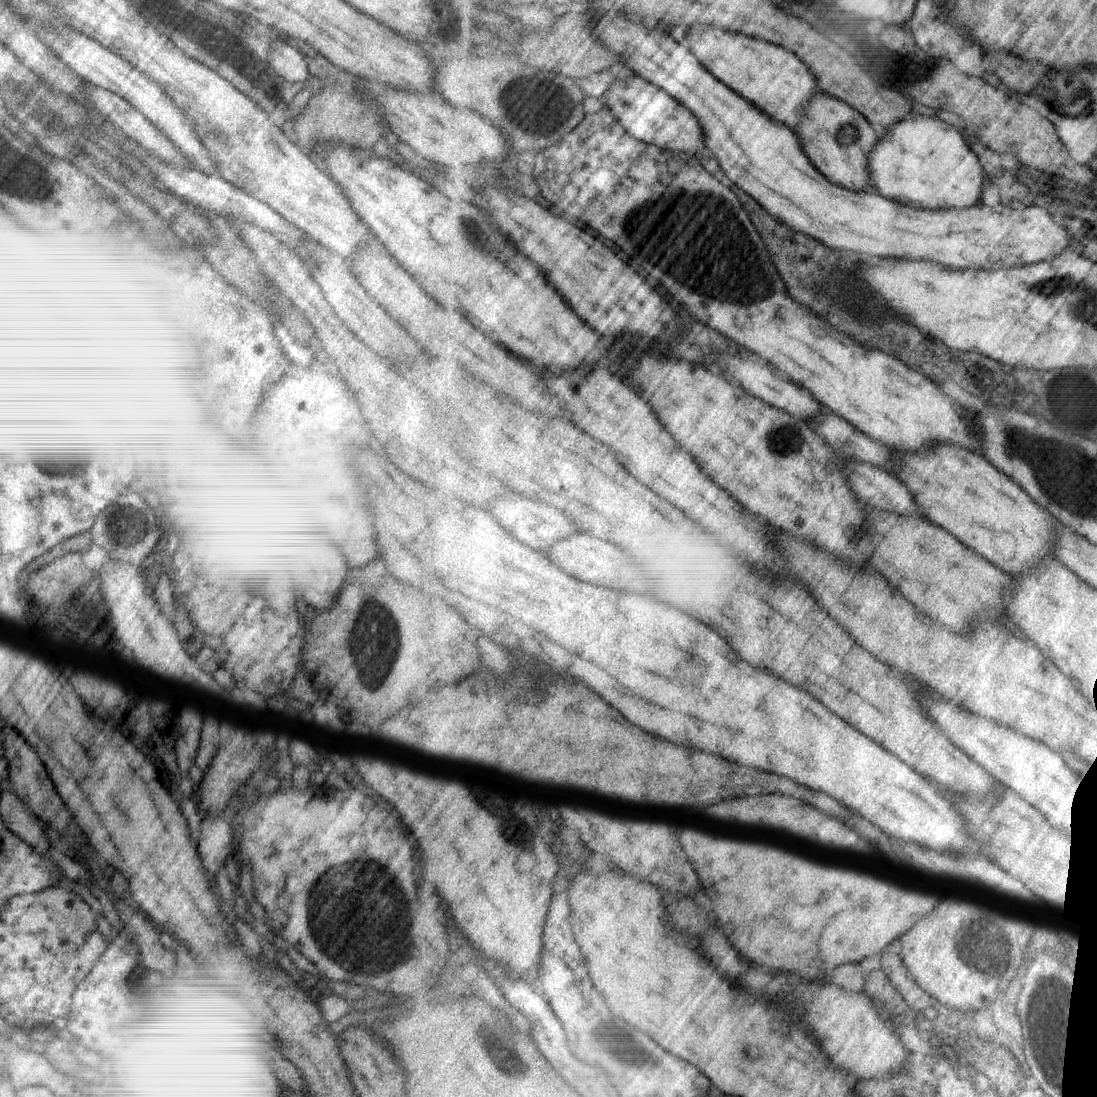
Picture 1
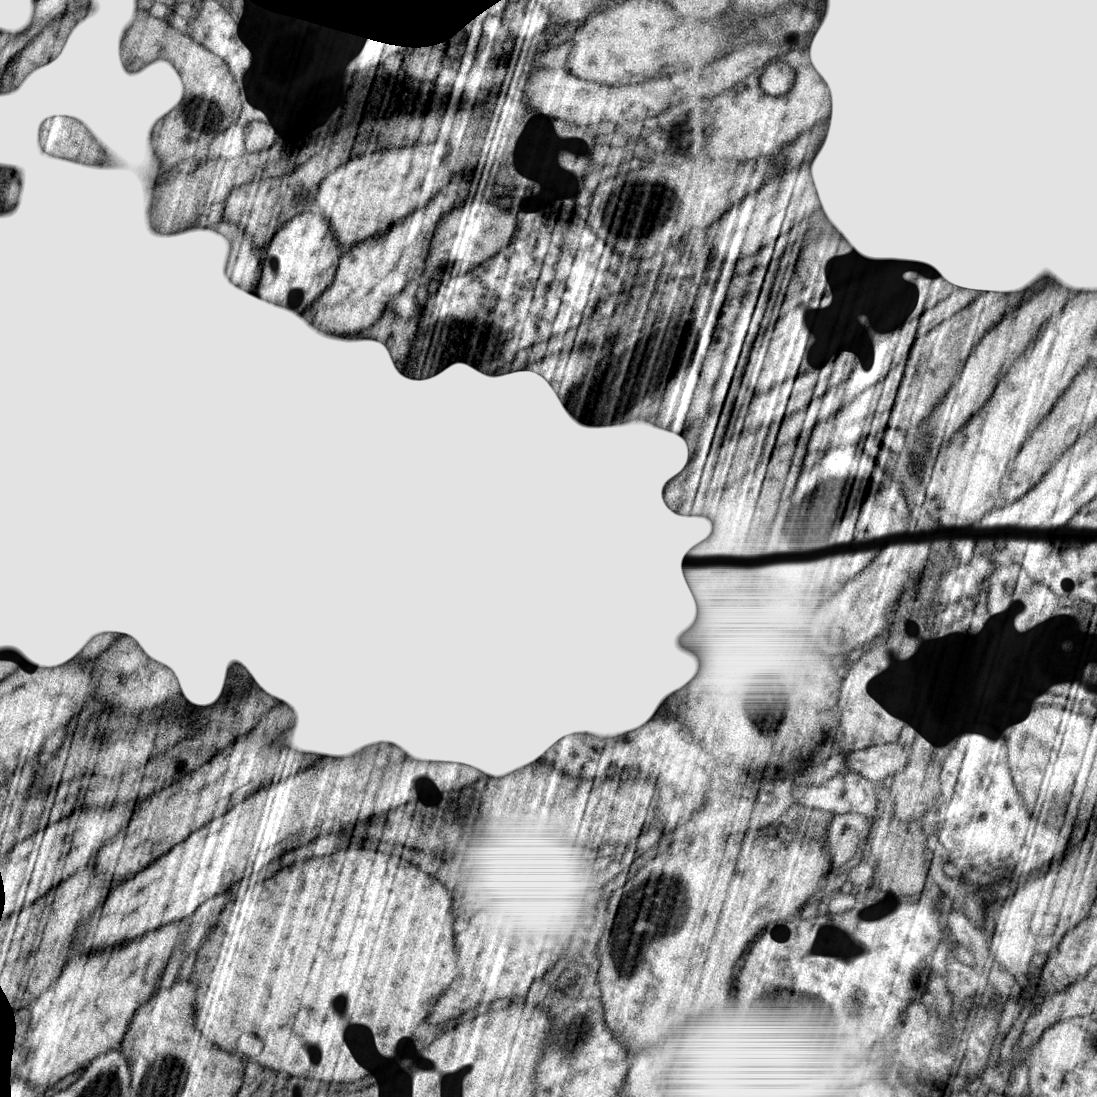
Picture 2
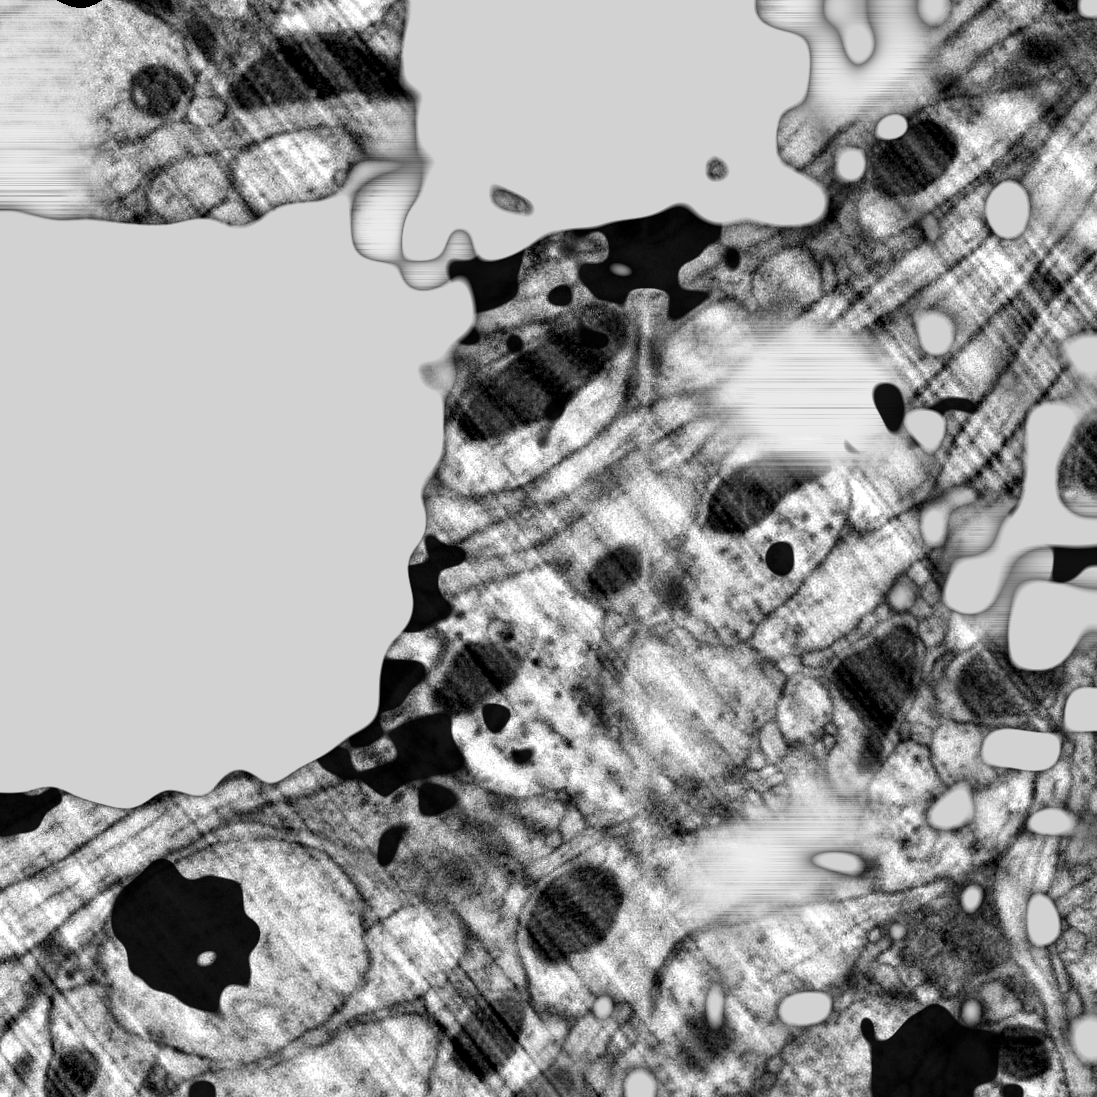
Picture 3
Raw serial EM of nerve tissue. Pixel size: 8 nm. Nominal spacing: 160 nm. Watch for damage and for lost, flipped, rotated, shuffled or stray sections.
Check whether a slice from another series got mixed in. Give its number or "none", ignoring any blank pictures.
none

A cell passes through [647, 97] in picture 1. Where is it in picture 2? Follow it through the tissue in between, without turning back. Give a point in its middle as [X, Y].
[472, 233]

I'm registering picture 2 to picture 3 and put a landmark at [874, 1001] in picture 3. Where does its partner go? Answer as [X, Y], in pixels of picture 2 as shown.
[952, 997]

